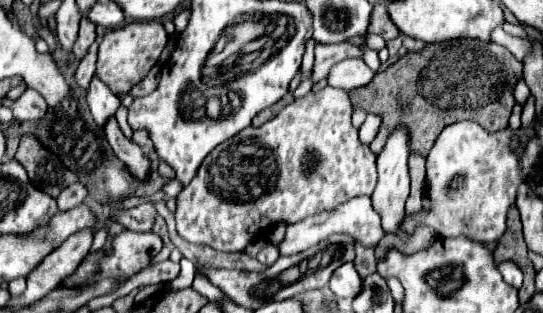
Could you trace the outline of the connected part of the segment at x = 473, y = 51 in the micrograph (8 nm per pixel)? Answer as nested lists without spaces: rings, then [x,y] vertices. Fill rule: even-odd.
[[[462,38],[462,40],[428,44],[422,52],[416,52],[416,54],[408,52],[406,56],[398,58],[398,62],[394,62],[386,70],[378,72],[372,78],[370,84],[350,90],[348,96],[350,96],[354,108],[362,108],[364,112],[376,114],[376,116],[382,118],[382,126],[380,126],[376,138],[372,140],[370,150],[380,154],[388,134],[398,124],[406,124],[412,130],[416,130],[416,142],[418,142],[416,150],[426,156],[430,152],[434,140],[442,132],[442,128],[456,122],[456,120],[476,120],[478,124],[482,124],[490,132],[502,130],[508,124],[508,118],[510,118],[510,112],[512,112],[512,104],[514,104],[512,88],[514,88],[520,74],[522,74],[522,62],[518,62],[508,52],[508,48],[498,46],[494,42],[486,44],[486,42]]]

